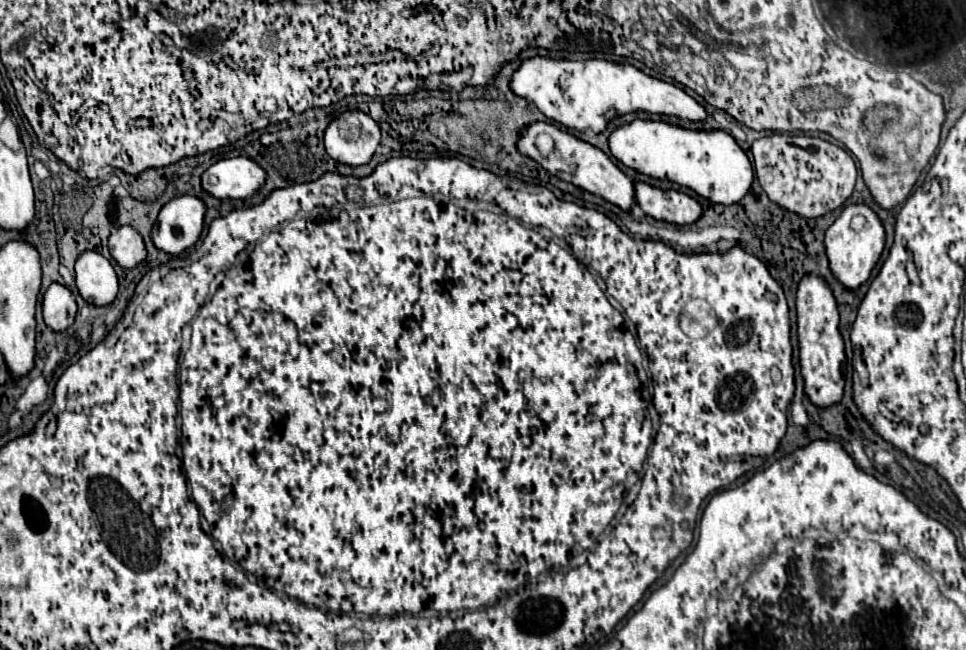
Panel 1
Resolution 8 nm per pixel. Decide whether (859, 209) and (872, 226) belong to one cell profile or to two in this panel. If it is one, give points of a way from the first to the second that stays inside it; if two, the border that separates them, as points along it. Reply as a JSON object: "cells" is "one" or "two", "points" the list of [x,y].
{"cells":"one","points":[[871,217]]}

